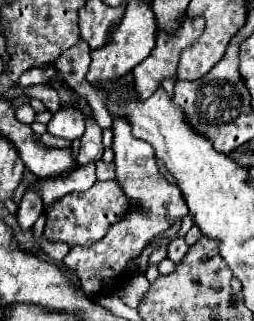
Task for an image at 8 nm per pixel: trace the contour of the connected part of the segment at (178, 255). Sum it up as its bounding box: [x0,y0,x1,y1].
[168,236,188,262]

